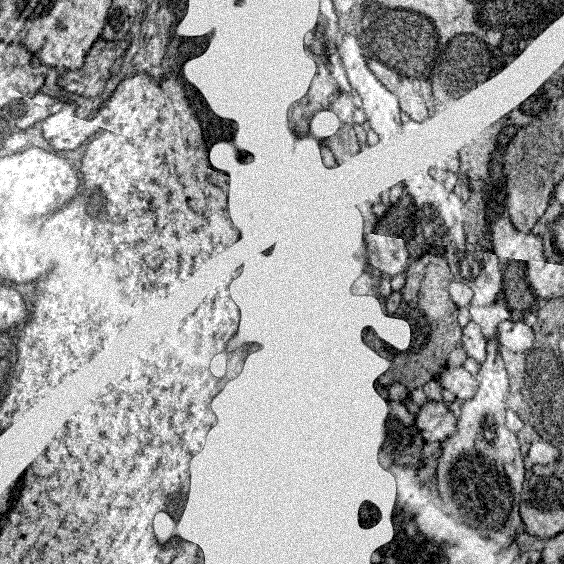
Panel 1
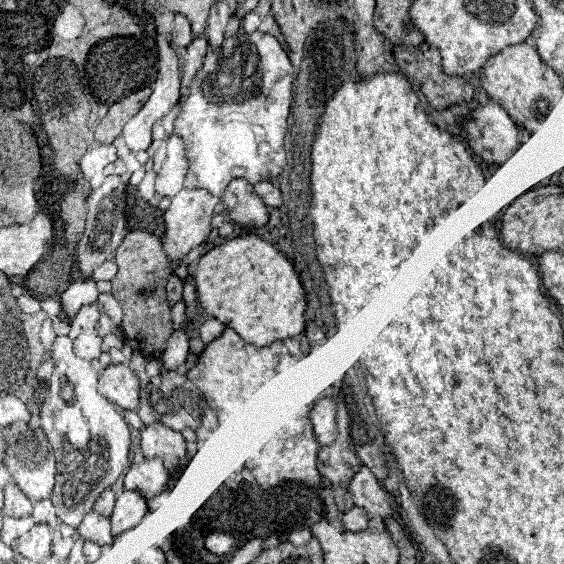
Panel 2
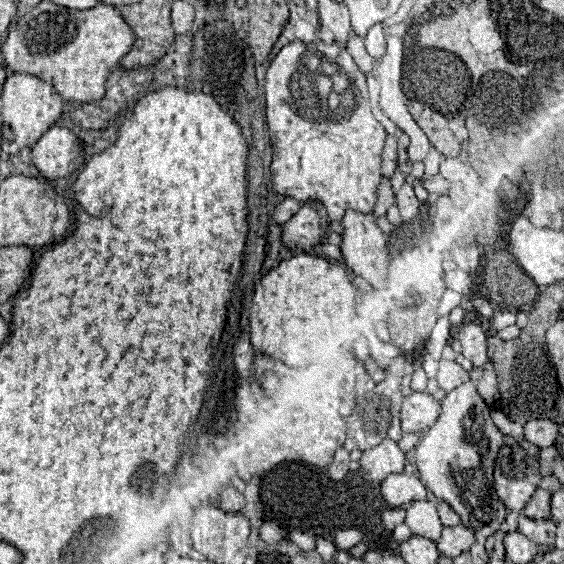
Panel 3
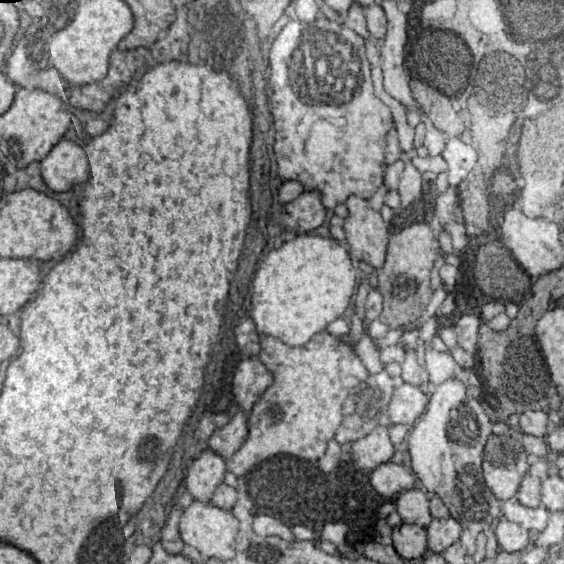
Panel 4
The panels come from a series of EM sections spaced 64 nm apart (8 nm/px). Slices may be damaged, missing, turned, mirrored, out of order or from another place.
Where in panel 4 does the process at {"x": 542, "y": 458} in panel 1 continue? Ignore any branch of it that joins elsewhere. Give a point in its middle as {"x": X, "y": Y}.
{"x": 533, "y": 423}

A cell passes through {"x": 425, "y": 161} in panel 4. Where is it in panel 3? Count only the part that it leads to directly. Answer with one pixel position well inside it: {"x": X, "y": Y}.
{"x": 437, "y": 185}

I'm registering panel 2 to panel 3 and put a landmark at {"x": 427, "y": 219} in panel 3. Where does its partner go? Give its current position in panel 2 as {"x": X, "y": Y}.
{"x": 127, "y": 203}

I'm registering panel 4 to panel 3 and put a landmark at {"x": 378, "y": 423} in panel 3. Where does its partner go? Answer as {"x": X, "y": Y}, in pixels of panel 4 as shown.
{"x": 370, "y": 412}

